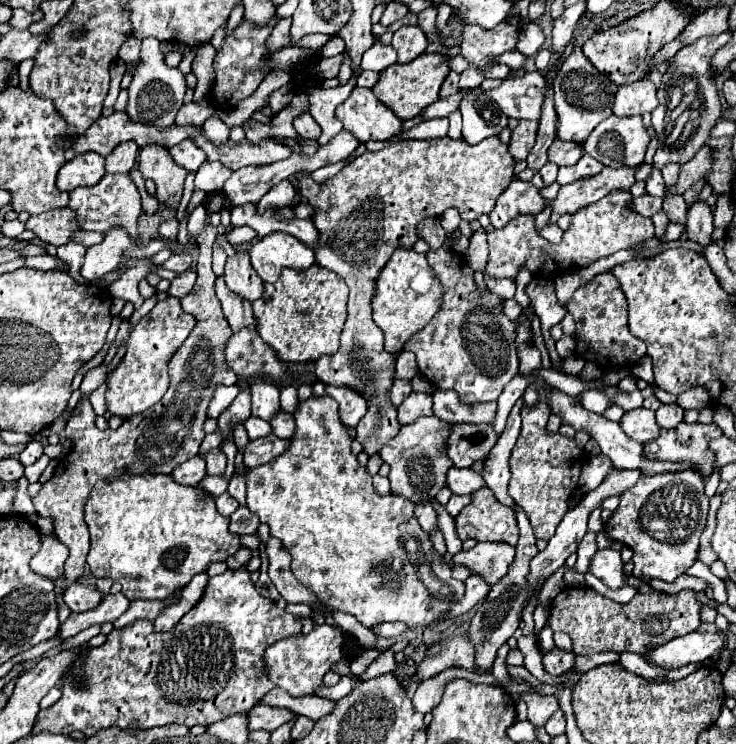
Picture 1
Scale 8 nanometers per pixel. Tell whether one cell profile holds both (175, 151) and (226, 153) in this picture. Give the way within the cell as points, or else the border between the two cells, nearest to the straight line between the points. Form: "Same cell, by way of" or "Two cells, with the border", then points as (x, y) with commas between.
Two cells, with the border (191, 138), (194, 141), (194, 144), (206, 153), (207, 161)

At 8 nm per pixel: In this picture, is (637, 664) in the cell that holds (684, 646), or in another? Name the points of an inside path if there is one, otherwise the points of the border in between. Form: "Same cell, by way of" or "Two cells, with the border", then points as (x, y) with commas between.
Two cells, with the border (646, 656), (651, 663), (665, 669), (679, 668), (691, 663), (702, 664)

